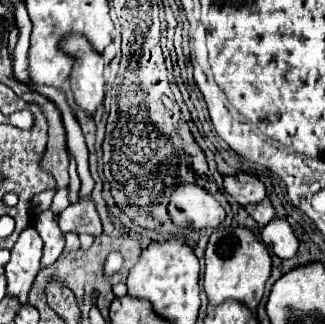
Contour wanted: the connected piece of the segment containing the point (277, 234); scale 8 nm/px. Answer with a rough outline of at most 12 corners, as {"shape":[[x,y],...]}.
{"shape":[[284,219],[262,227],[262,241],[280,259],[292,259],[298,239]]}

